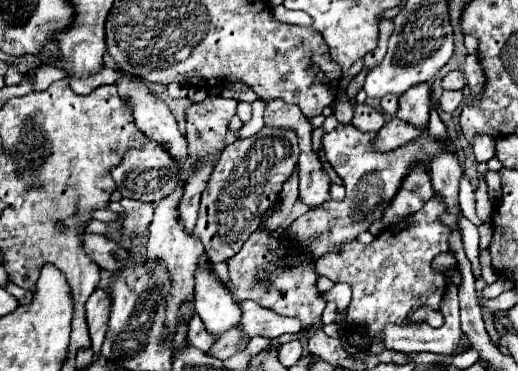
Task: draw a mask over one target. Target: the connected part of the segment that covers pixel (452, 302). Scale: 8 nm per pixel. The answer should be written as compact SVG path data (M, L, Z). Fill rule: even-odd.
M450 285L440 305L440 312L444 316L444 325L440 329L434 329L430 325L388 325L384 333L380 333L384 347L390 351L402 351L402 353L454 353L456 347L460 345L460 305L458 297L458 287Z

